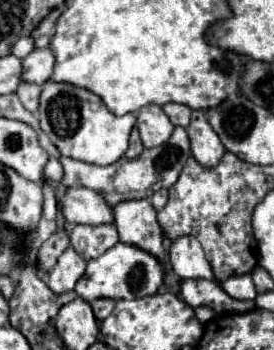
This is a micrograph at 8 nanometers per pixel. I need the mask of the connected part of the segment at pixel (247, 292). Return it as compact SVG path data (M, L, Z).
M250 274L244 276L230 276L228 280L222 282L222 288L226 294L230 294L236 300L252 300L256 298L256 288L252 282Z

